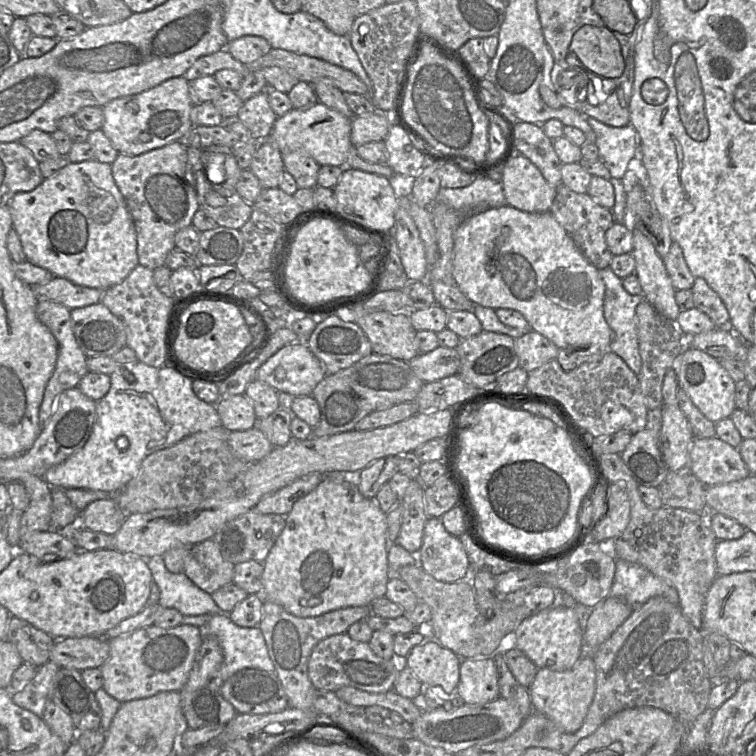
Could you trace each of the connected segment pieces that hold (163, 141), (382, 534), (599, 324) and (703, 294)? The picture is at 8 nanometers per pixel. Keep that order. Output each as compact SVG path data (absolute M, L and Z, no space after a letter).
M184 76L170 78L158 86L147 91L112 100L102 107L102 131L110 139L118 153L126 155L140 155L152 149L163 147L178 140L184 140L193 127L191 110L197 103L192 98L189 81Z
M340 471L324 474L319 485L307 495L299 498L291 511L285 516L286 524L269 551L263 562L263 573L261 577L263 599L270 600L282 606L287 612L297 617L314 617L324 613L351 606L370 606L377 598L386 594L386 585L390 579L390 569L388 566L388 551L390 539L387 534L387 513L383 512L377 505L375 499L363 496L356 485L356 475L347 475Z
M506 204L470 215L458 226L454 233L452 266L456 286L474 305L481 305L494 310L505 308L520 312L529 323L531 330L549 339L559 349L577 348L583 351L598 352L606 352L609 349L609 345L613 340L613 331L604 317L605 283L600 275L600 270L587 260L572 238L565 232L563 227L549 211L530 213Z
M696 277L691 290L695 307L708 315L717 329L733 331L725 304L703 278Z

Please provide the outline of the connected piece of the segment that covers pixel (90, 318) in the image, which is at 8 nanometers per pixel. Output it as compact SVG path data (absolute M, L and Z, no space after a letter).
M101 302L70 311L75 339L87 358L111 356L126 346L123 322Z

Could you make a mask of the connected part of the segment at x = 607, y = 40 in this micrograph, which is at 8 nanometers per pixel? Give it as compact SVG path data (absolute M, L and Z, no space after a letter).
M583 25L573 35L571 50L584 66L609 78L619 78L624 58L617 38L602 26Z

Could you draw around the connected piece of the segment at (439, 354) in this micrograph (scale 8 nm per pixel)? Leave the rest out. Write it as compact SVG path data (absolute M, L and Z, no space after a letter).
M438 346L436 349L420 353L409 361L413 372L424 383L434 382L451 375L456 375L460 358L456 348Z

